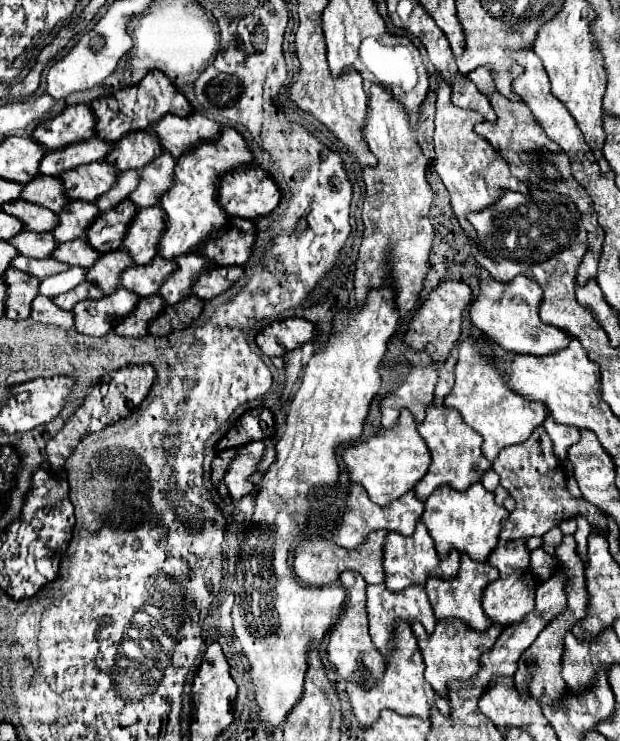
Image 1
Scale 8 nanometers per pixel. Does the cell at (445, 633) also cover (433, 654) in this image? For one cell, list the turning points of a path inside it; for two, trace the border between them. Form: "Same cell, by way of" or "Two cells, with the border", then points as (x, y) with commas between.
Same cell, by way of (439, 644)

